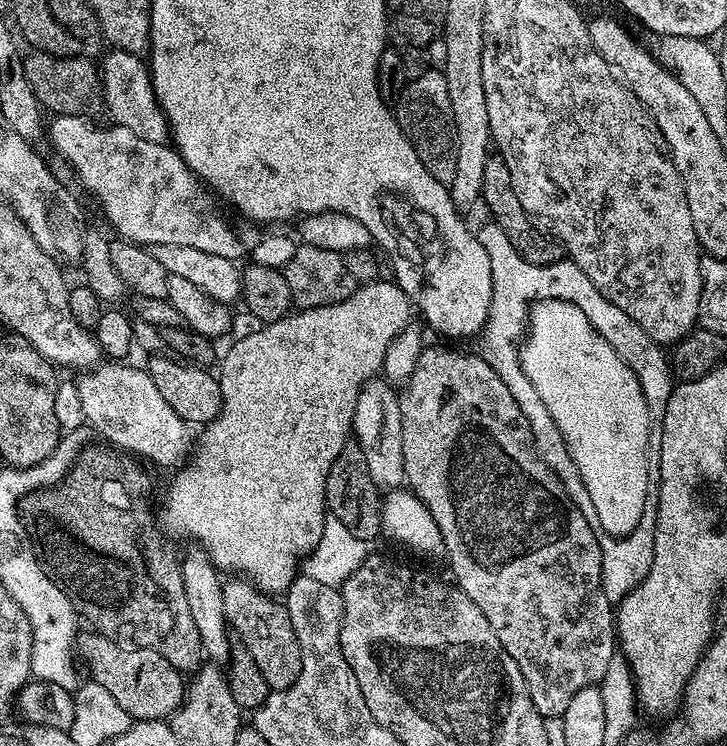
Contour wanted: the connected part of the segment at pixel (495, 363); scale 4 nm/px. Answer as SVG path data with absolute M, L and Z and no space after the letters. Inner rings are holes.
M485 222L481 228L477 227L475 234L478 242L482 242L482 246L486 250L486 258L490 258L490 274L492 275L490 310L488 311L488 320L484 323L482 329L485 348L483 351L486 353L488 365L500 375L502 382L506 382L510 394L514 394L514 402L518 402L518 406L524 417L527 418L528 426L532 430L532 442L536 451L550 466L550 470L554 470L554 474L558 474L558 478L564 483L564 489L568 491L570 498L578 506L578 510L582 510L586 522L590 522L592 528L599 529L598 514L594 514L594 502L590 502L590 494L586 494L582 474L578 474L578 466L574 466L574 462L570 458L570 450L566 446L554 418L550 418L550 412L546 410L542 398L538 398L538 390L534 390L534 382L530 382L530 378L526 378L526 374L520 365L520 354L516 345L522 336L522 312L520 316L520 308L525 307L524 309L527 309L530 302L538 300L569 300L570 303L578 306L578 310L582 310L582 314L586 314L590 326L594 326L594 330L598 330L598 334L602 334L602 338L606 338L606 342L610 342L610 346L614 346L618 358L622 358L622 362L626 362L626 366L630 366L630 370L634 370L634 374L642 386L642 394L646 398L646 406L650 414L648 463L652 466L658 466L662 462L662 418L666 414L666 402L670 402L670 394L674 387L674 373L669 357L666 355L665 349L656 344L654 338L650 338L650 334L646 334L646 330L642 330L642 326L638 326L638 322L634 322L634 318L630 318L630 314L626 314L626 310L618 310L618 306L614 306L614 302L607 300L596 289L594 282L590 282L590 278L586 278L584 271L578 265L573 264L571 260L565 258L553 264L531 264L526 262L520 257L518 250L514 250L514 246L510 246L510 238L506 238L506 234L502 234L499 226L491 222Z

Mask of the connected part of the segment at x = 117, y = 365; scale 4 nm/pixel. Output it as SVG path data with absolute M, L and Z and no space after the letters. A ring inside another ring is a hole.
M128 362L101 363L75 381L87 427L92 427L104 439L101 441L143 458L149 465L161 464L172 469L183 465L194 444L193 437L192 440L188 437L189 425L170 410L166 398L158 394L158 388L143 367L131 368L124 363Z

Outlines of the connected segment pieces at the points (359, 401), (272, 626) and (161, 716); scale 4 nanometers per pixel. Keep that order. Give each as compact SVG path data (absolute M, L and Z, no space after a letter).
M369 378L356 395L352 410L351 435L359 444L370 470L370 478L378 486L396 486L404 480L404 459L402 458L402 426L400 422L400 401L393 387L383 378Z
M234 576L223 583L222 606L231 631L235 633L238 640L240 638L241 647L246 649L254 659L254 664L258 667L262 678L266 679L268 688L274 692L281 692L288 689L297 680L298 674L301 672L301 646L297 640L297 635L294 634L293 623L290 622L287 607L274 600L277 599L262 592L250 580L243 577Z
M95 630L81 635L78 640L78 656L84 659L88 667L88 676L98 686L104 686L110 692L114 702L133 721L164 720L184 703L186 691L185 677L162 654L149 648L129 646L119 640L110 640Z

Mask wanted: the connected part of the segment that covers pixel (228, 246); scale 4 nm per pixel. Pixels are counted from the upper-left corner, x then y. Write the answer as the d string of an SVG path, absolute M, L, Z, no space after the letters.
M53 115L51 120L52 125L47 125L46 132L50 140L52 136L53 146L60 151L61 158L76 171L81 186L100 203L100 208L104 211L105 218L112 223L112 228L116 231L113 233L117 237L145 246L192 246L207 254L216 254L235 262L240 260L239 256L247 257L251 253L258 239L257 233L239 232L228 225L227 218L220 213L221 205L217 197L188 169L175 147L167 143L146 142L146 138L138 138L134 130L126 130L117 124L107 126L108 128L95 128L94 125L87 124L83 115Z

